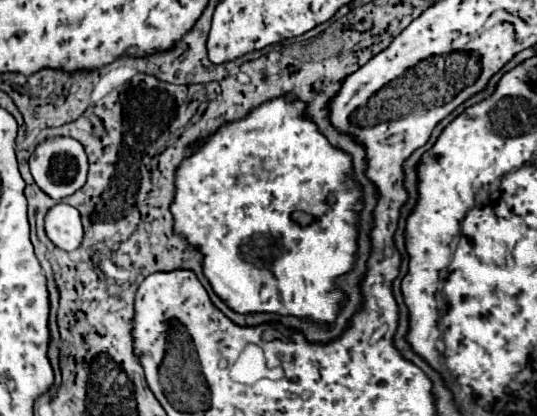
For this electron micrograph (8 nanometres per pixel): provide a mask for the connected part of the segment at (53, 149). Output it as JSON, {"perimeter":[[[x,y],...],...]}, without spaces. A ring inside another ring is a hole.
{"perimeter":[[[54,137],[46,139],[36,147],[36,151],[30,157],[30,171],[36,181],[36,185],[52,199],[62,199],[68,195],[74,195],[88,177],[88,157],[84,147],[72,139],[72,137]]]}

